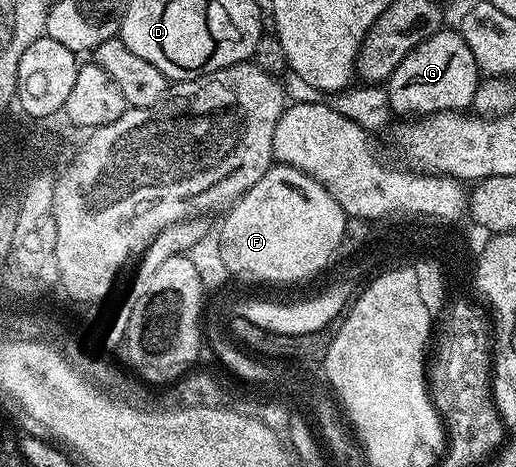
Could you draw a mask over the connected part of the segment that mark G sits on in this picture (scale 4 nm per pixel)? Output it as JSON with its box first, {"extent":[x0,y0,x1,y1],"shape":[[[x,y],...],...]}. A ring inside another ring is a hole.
{"extent":[384,28,480,115],"shape":[[[457,28],[438,29],[415,49],[408,51],[404,59],[400,59],[400,67],[392,71],[384,88],[390,100],[390,108],[395,114],[429,115],[469,110],[469,105],[475,104],[480,88],[480,74],[472,55],[472,47],[468,47]]]}

